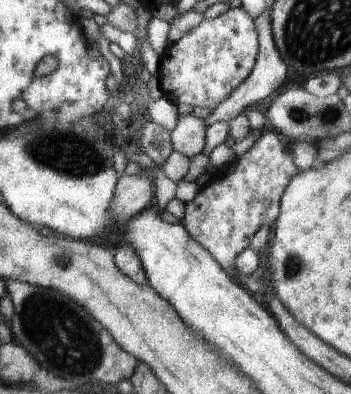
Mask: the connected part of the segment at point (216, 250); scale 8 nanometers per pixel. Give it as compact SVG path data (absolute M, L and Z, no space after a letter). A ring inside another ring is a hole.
M264 130L252 147L235 161L236 167L231 173L213 174L212 180L203 187L195 198L186 203L184 217L186 231L211 253L217 264L228 274L236 268L236 258L248 246L253 235L263 224L271 224L280 213L280 200L289 181L300 171L296 167L289 148L290 142L279 133Z

